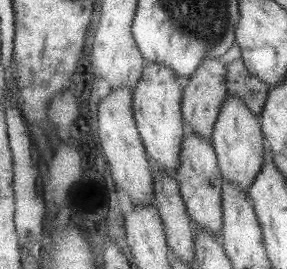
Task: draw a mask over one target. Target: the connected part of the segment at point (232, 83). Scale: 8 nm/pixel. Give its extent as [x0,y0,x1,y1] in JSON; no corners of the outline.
[226,52,270,116]

